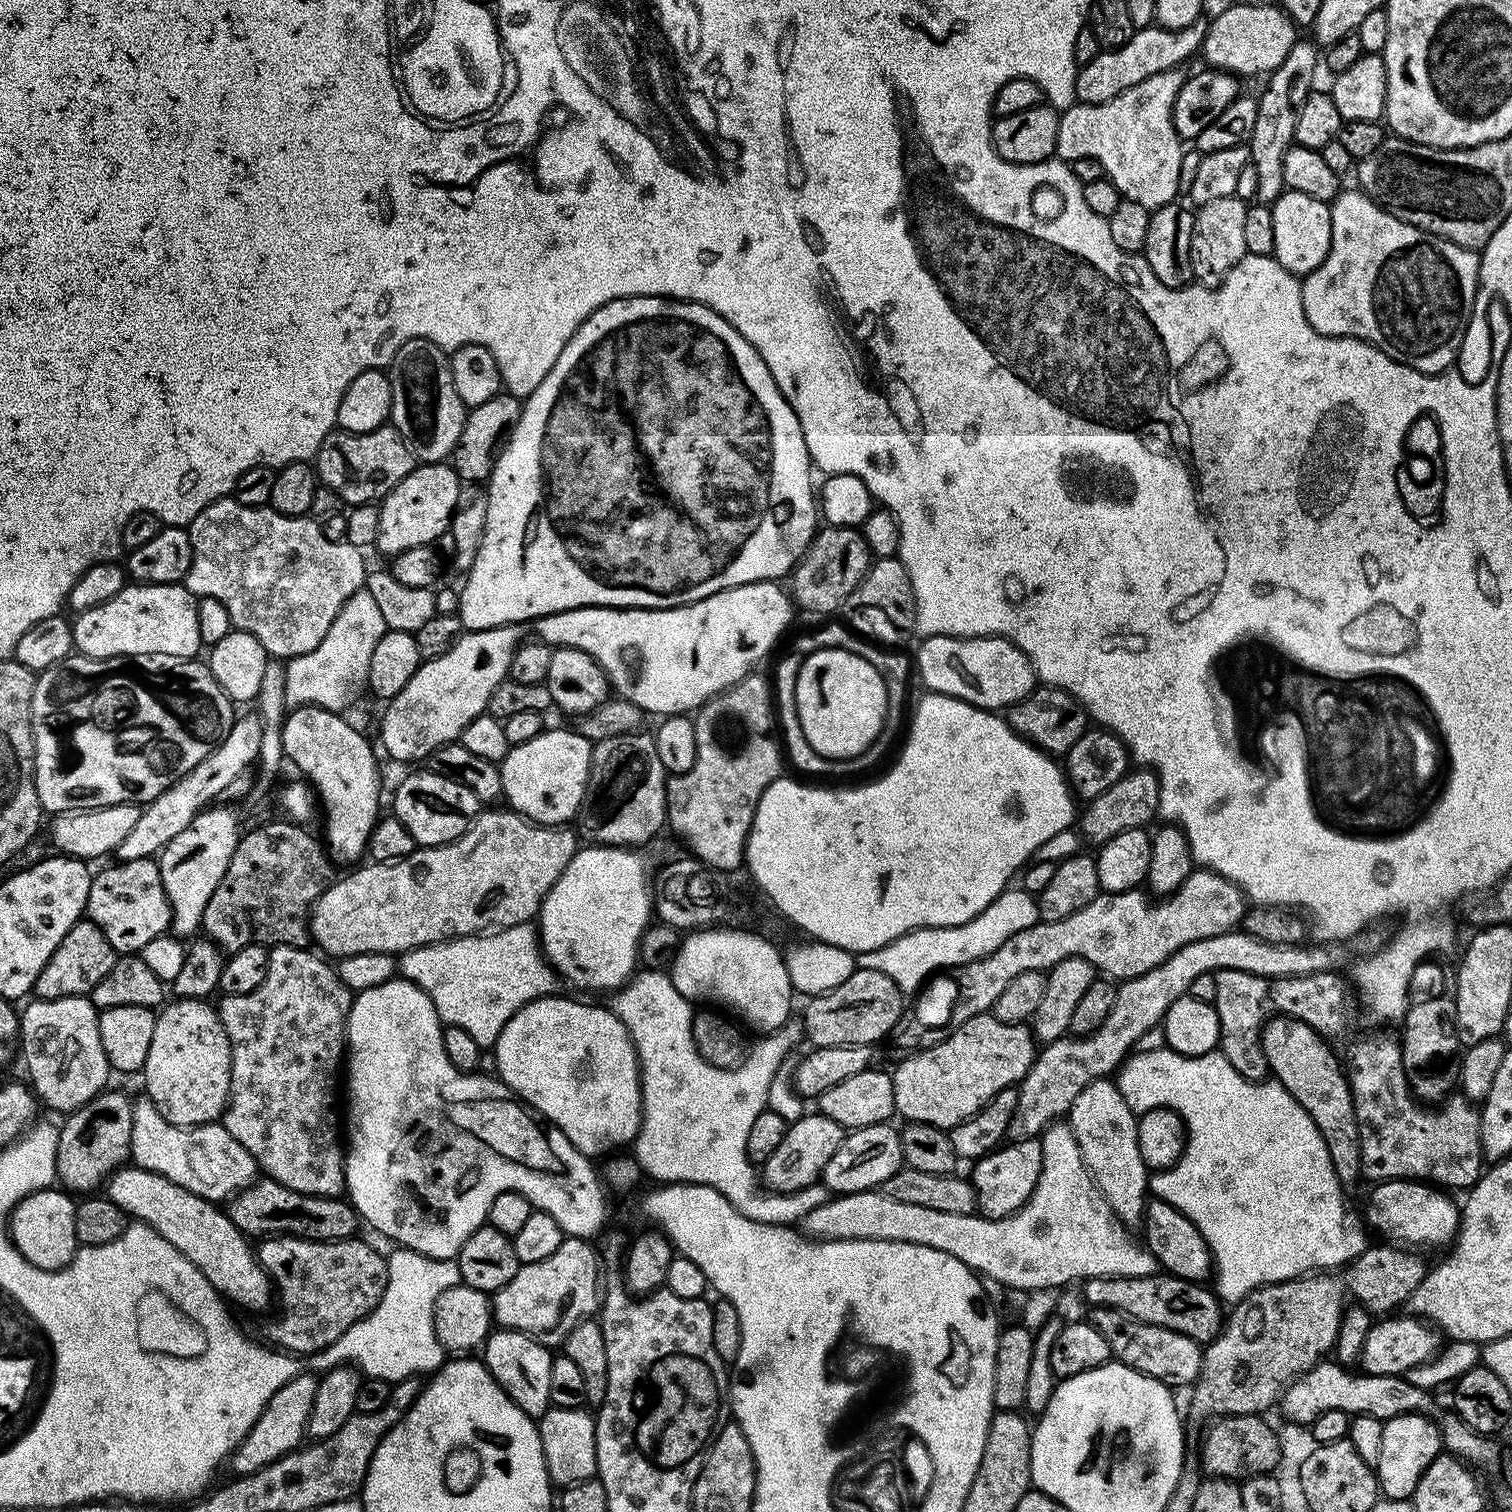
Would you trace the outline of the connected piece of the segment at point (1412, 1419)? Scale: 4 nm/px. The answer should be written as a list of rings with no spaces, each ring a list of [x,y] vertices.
[[[1409,1414],[1384,1421],[1382,1430],[1382,1458],[1374,1465],[1378,1473],[1381,1493],[1389,1500],[1408,1500],[1414,1494],[1418,1478],[1442,1452],[1439,1427],[1427,1415]]]

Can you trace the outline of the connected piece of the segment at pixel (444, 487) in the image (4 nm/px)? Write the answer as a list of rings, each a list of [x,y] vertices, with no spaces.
[[[421,463],[413,467],[412,473],[402,478],[402,482],[398,482],[380,504],[380,536],[376,539],[375,551],[391,558],[414,546],[435,545],[440,535],[451,529],[461,487],[462,481],[451,463]]]

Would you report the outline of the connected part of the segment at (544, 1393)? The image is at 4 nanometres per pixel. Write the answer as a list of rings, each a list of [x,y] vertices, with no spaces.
[[[496,1330],[482,1345],[482,1363],[502,1386],[502,1390],[527,1416],[539,1418],[548,1411],[550,1398],[550,1362],[553,1353],[525,1332]]]

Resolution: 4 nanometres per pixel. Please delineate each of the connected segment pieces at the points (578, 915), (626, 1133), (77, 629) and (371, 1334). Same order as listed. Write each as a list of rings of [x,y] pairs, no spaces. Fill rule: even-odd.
[[[607,846],[584,847],[574,854],[574,858],[566,866],[558,882],[554,882],[540,906],[540,946],[544,959],[574,987],[589,988],[592,992],[611,993],[623,988],[637,971],[640,939],[654,916],[654,892],[650,887],[648,860],[643,856],[643,851]]]
[[[553,994],[532,1000],[508,1019],[494,1045],[497,1068],[495,1071],[498,1073],[499,1079],[503,1080],[529,1108],[536,1109],[548,1123],[554,1125],[558,1130],[562,1130],[562,1134],[566,1134],[566,1138],[570,1138],[570,1142],[583,1156],[597,1158],[596,1156],[601,1155],[600,1157],[603,1157],[605,1154],[612,1154],[623,1149],[620,1148],[623,1144],[631,1145],[640,1132],[640,1059],[636,1056],[636,1048],[632,1044],[626,1026],[622,1026],[622,1022],[616,1017],[615,1011],[611,1007],[599,1008],[596,1004],[583,1004],[580,1000],[567,1000],[566,997],[560,995]]]
[[[139,582],[129,583],[123,588],[117,596],[110,598],[110,602],[102,602],[102,606],[94,606],[94,610],[86,610],[85,612],[79,613],[75,617],[72,626],[72,642],[75,651],[81,656],[86,656],[89,659],[94,660],[108,660],[112,656],[127,656],[129,658],[133,656],[141,656],[142,654],[148,654],[150,657],[171,657],[179,656],[181,658],[192,658],[197,655],[198,650],[201,651],[202,645],[200,643],[200,635],[198,634],[198,610],[196,605],[198,603],[197,597],[193,596],[187,588],[184,587],[183,583],[179,584],[142,584]]]
[[[397,1247],[387,1257],[387,1286],[378,1306],[367,1315],[345,1330],[339,1338],[322,1351],[309,1353],[301,1359],[301,1369],[310,1374],[323,1374],[332,1368],[349,1364],[355,1366],[365,1377],[377,1376],[380,1380],[399,1382],[415,1377],[416,1372],[431,1374],[445,1363],[446,1351],[435,1334],[435,1302],[444,1290],[461,1283],[460,1265],[456,1260],[438,1260],[418,1254],[409,1248]]]

